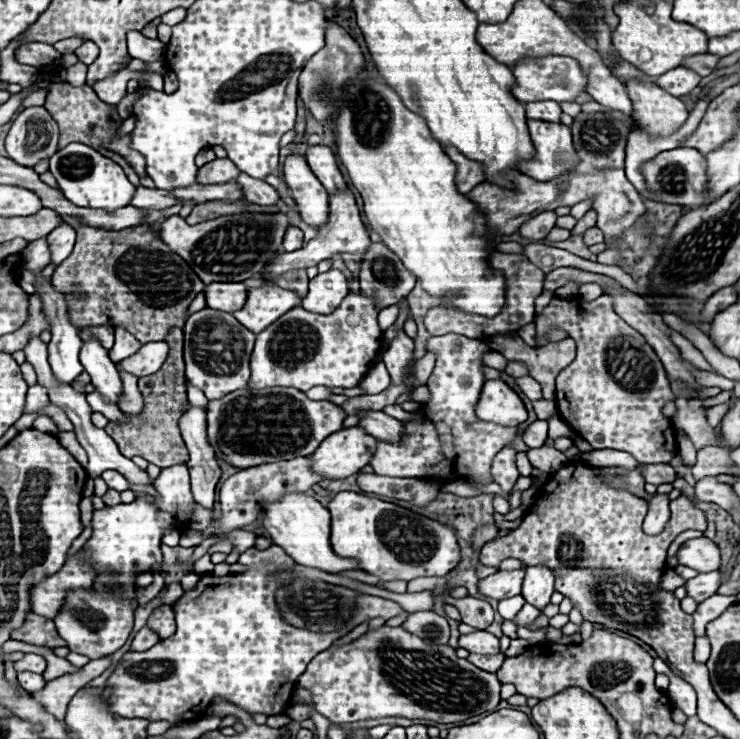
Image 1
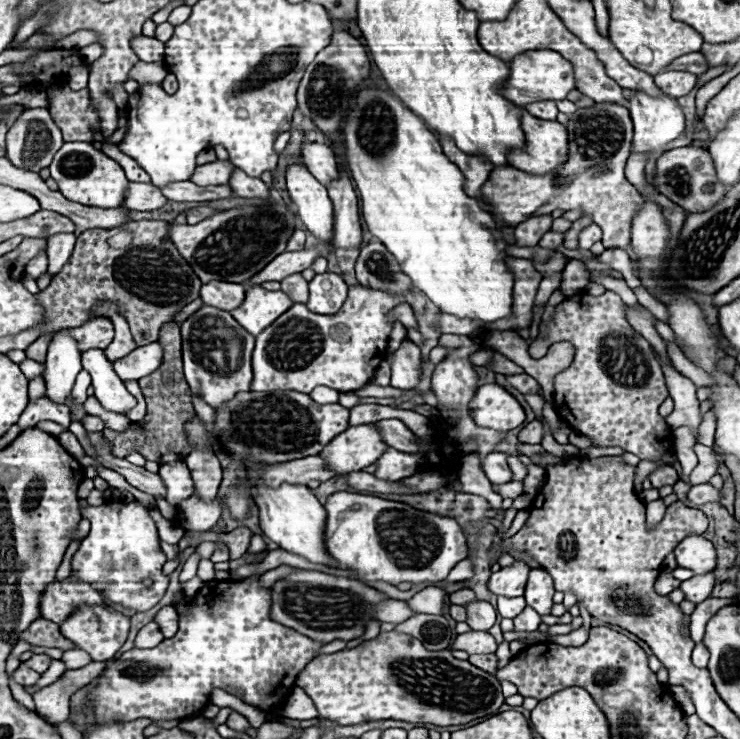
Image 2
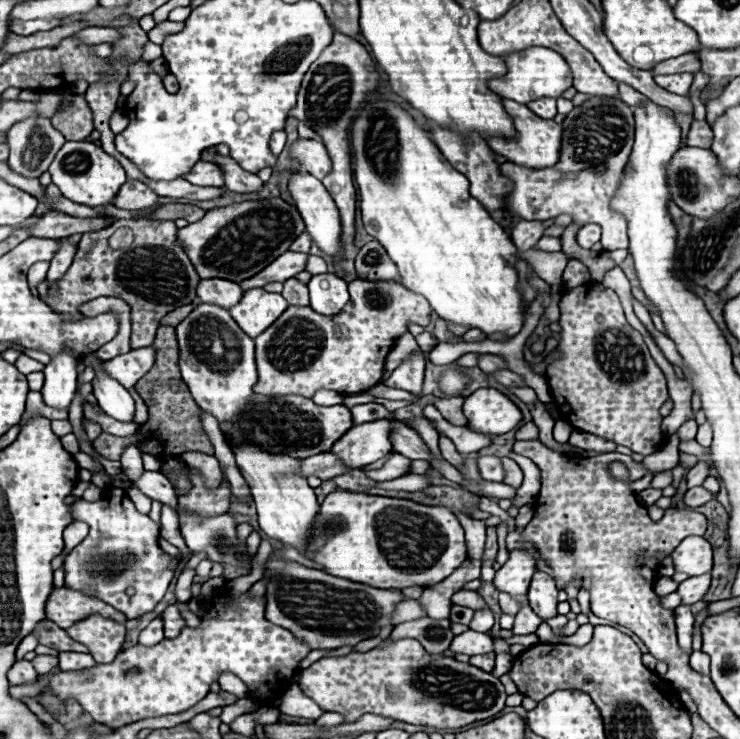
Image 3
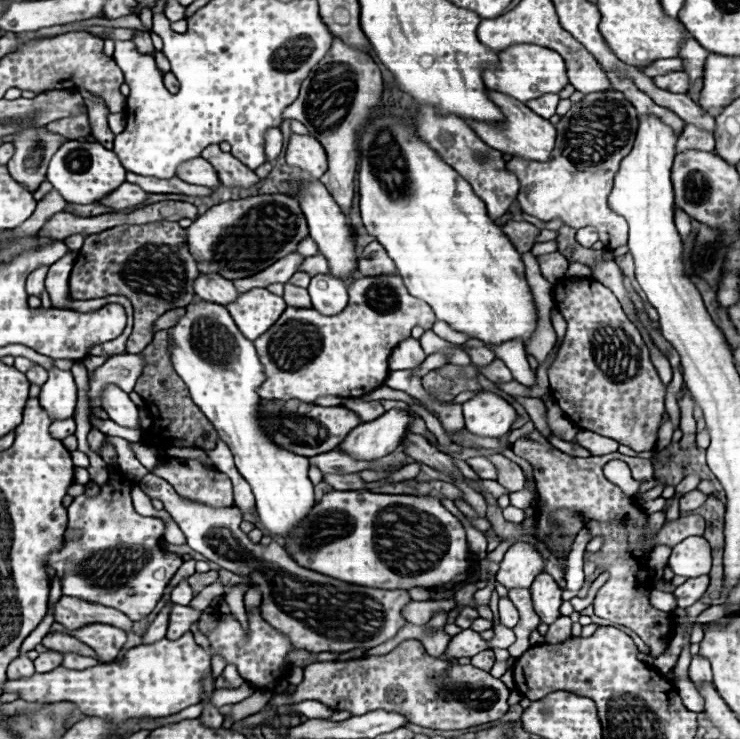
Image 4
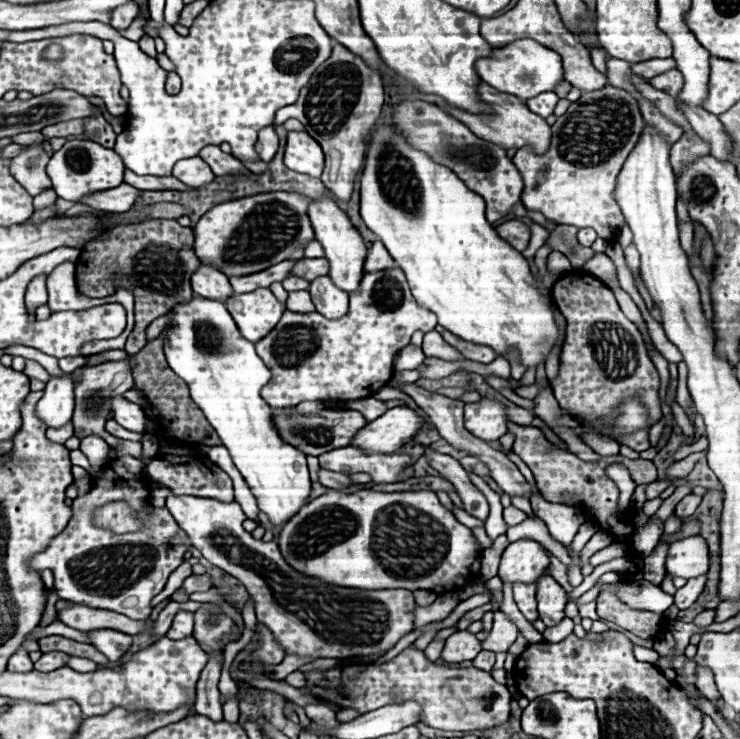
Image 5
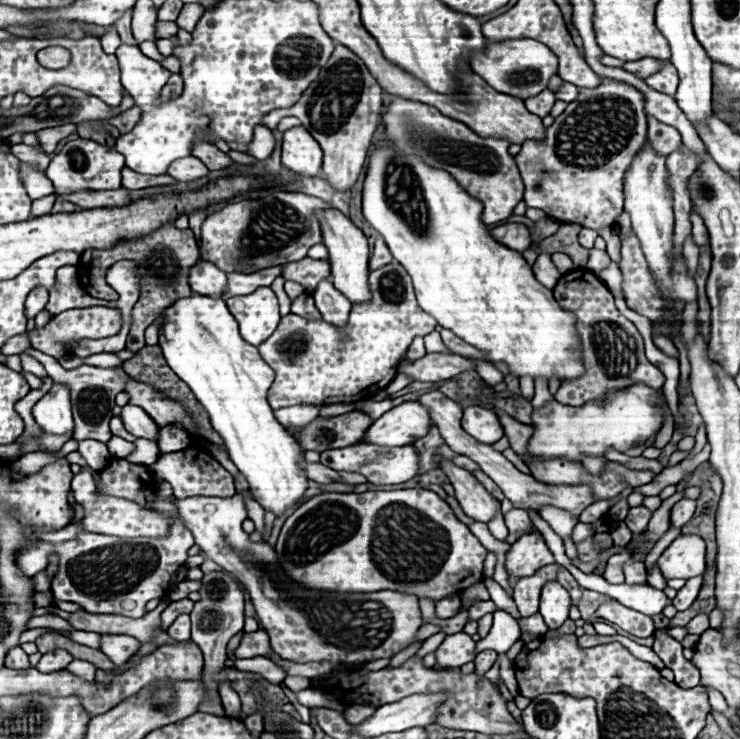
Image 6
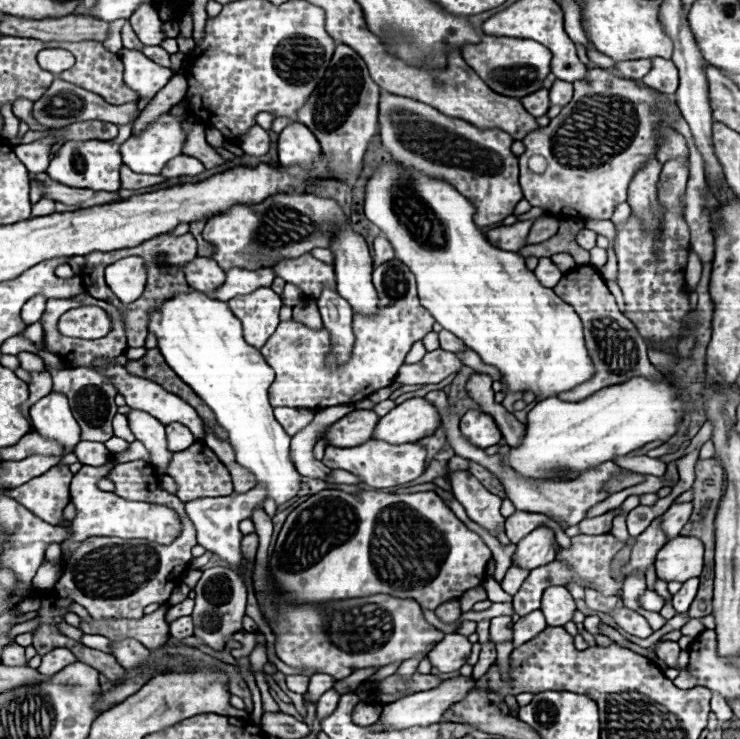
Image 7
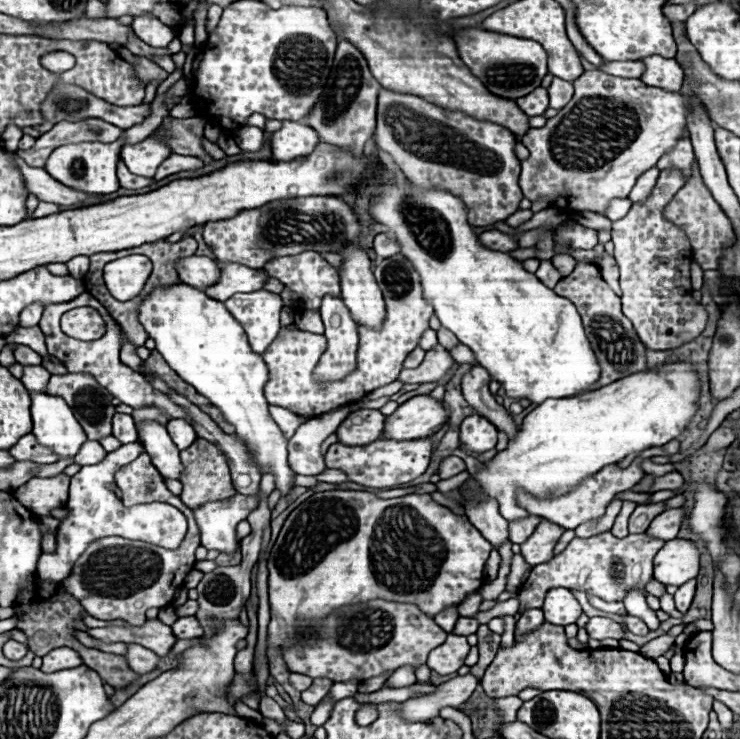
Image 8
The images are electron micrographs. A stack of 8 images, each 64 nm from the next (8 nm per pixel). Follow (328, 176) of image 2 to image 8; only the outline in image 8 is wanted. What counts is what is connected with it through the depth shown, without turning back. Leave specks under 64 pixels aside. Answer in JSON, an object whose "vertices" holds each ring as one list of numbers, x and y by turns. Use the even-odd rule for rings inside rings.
{"vertices":[[282,120,282,128,272,132,268,144,272,148,274,160,294,160,300,156,308,156,316,146,318,136,302,122]]}

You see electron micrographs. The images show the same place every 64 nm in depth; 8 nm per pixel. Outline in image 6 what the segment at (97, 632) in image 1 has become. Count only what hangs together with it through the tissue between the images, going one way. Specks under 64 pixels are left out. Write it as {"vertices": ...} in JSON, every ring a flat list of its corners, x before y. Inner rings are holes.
{"vertices":[[102,636,102,652,108,654,116,666,130,662,140,646,142,644,132,636]]}

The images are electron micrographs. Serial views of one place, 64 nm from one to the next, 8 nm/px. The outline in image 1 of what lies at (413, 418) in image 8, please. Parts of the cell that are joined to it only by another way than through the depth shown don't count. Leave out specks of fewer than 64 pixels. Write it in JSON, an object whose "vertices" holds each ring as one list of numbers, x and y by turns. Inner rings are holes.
{"vertices":[[354,426,354,428,344,428,340,432,336,432,336,436,328,436,320,448,310,456,312,458,312,470,320,476,324,476,326,480,340,480,346,476,352,476,356,472,360,472,366,464,370,464,372,456,376,452,376,438,366,434,364,428]]}

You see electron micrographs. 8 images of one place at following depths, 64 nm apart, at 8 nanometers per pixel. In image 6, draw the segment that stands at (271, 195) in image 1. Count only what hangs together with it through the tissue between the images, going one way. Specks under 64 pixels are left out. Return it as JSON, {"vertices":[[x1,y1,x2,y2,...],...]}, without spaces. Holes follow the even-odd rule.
{"vertices":[[198,140,192,146,192,156,200,158,208,166,208,170,220,170,220,168,226,168,232,164,232,160,224,152,220,152,216,146,202,142,202,140]]}

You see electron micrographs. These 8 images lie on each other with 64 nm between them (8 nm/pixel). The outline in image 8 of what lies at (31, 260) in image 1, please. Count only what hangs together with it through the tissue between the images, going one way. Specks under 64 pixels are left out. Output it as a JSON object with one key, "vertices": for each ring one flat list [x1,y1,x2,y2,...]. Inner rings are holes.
{"vertices":[[32,304,28,306,22,314,20,314,20,326,24,328,32,328,32,326,38,326,40,322,40,316,42,316,42,306,40,304]]}

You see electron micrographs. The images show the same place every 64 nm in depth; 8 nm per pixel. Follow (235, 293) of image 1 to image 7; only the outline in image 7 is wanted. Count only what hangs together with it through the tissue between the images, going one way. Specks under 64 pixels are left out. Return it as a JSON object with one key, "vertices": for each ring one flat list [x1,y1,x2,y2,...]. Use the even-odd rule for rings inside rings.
{"vertices":[[196,258,184,264,184,276,188,280,188,286,200,292,212,292,220,284,224,284,224,270,212,260,212,258]]}

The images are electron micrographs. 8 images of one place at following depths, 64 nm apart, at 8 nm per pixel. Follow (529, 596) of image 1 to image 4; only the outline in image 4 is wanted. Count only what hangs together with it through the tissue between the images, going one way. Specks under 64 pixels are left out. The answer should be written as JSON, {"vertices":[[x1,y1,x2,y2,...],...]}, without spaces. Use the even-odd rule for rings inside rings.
{"vertices":[[542,572,536,576,530,590,532,590,534,610,540,616,540,620,544,624,552,624,554,620,558,620,560,604,562,604,562,588,554,582,554,578,550,574]]}

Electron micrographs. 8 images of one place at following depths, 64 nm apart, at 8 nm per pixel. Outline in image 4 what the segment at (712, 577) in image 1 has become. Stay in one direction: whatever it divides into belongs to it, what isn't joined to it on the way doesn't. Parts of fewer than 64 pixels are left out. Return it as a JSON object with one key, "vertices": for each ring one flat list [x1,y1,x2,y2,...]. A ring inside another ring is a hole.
{"vertices":[[698,576,698,578,686,580,682,586,678,586,674,590,678,608,688,608,694,602,698,602,702,598,702,594,706,592,706,588,708,588,708,576]]}

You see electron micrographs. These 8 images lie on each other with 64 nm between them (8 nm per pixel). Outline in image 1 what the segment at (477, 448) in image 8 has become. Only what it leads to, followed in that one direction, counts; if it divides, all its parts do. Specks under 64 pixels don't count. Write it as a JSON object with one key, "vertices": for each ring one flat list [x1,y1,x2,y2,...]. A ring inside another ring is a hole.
{"vertices":[[488,380,484,384,474,410,480,420,500,426,518,426,528,418,528,412,518,394,502,380]]}

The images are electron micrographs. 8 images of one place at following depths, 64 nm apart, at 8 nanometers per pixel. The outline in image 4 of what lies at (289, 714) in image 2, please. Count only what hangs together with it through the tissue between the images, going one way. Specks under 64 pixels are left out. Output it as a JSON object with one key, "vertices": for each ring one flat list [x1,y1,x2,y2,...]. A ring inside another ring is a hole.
{"vertices":[[304,700,294,704,296,714,304,714,306,718,330,718,334,712,330,708,324,708,324,704,316,704,316,700]]}

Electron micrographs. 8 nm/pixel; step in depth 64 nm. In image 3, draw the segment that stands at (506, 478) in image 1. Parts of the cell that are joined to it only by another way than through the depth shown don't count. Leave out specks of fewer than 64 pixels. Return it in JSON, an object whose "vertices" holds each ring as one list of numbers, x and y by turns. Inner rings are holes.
{"vertices":[[480,456,476,460,476,464,478,464,480,476,484,480,490,480,490,482,502,482,504,480,504,470,502,470,498,456]]}

